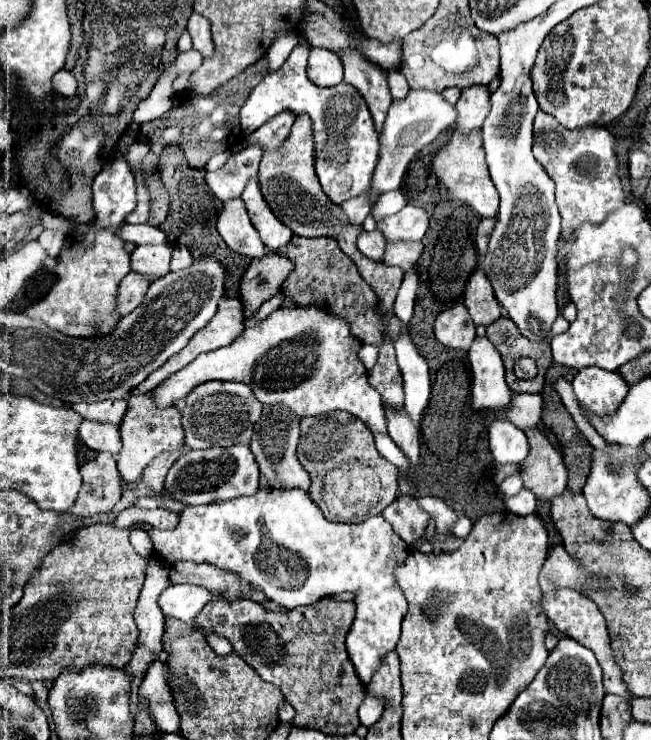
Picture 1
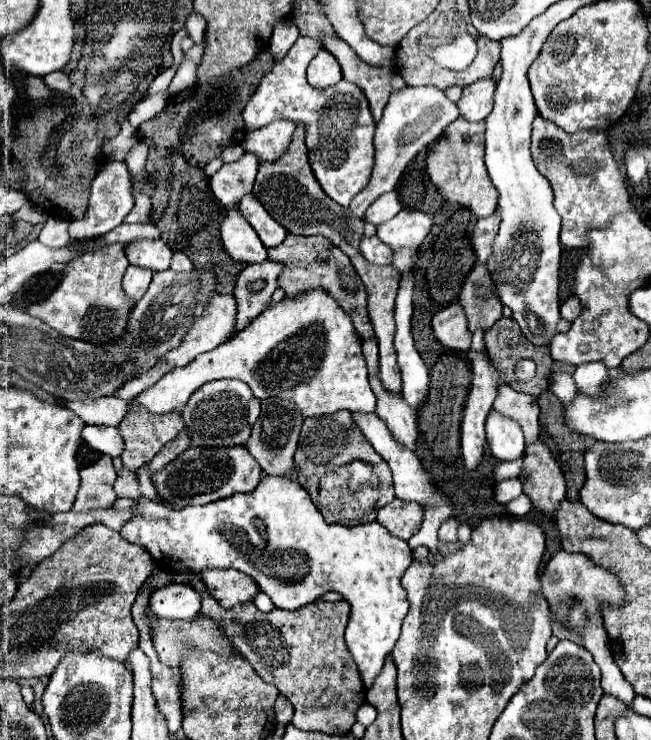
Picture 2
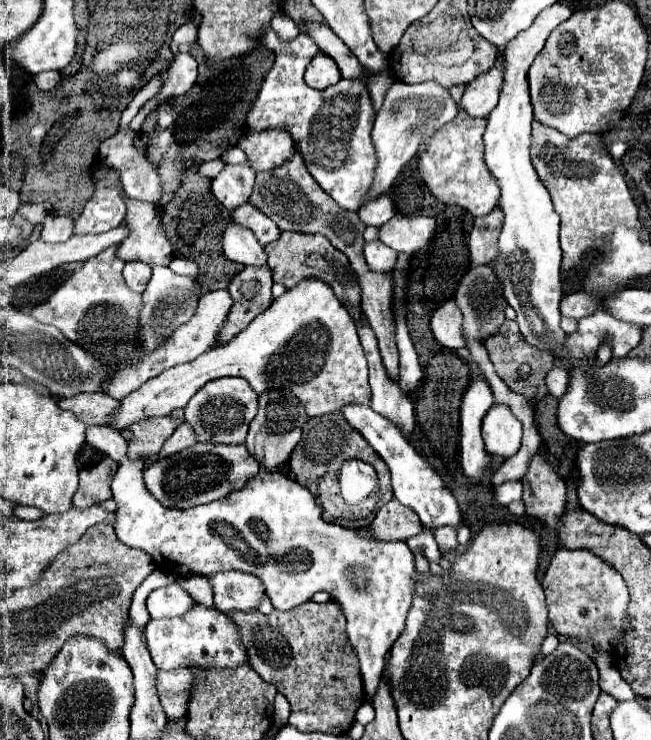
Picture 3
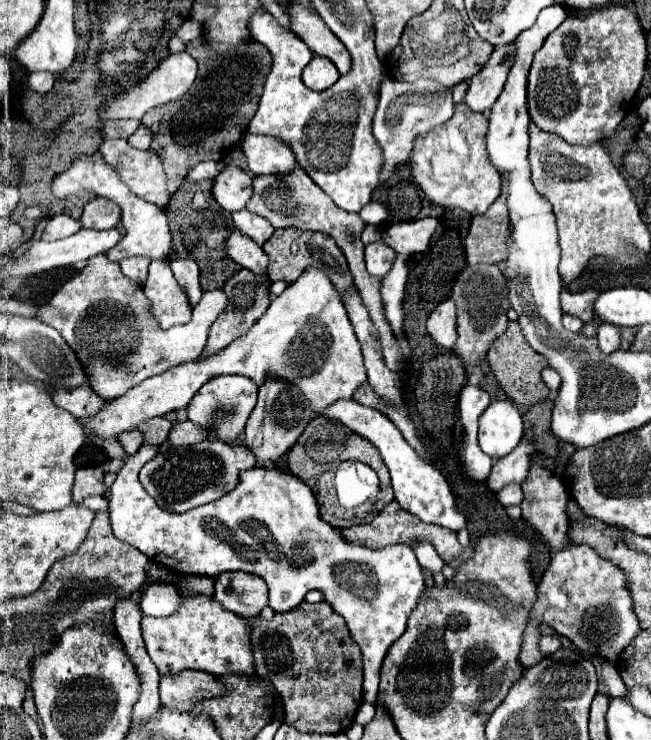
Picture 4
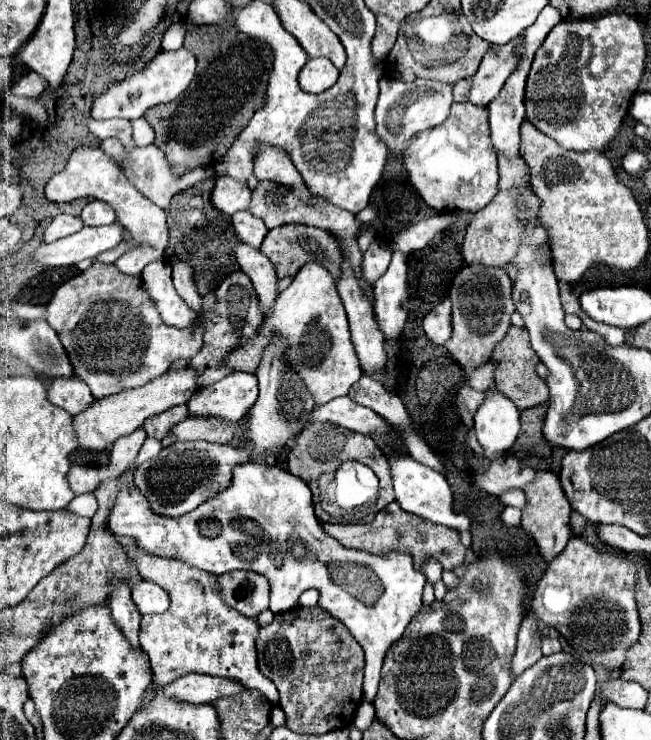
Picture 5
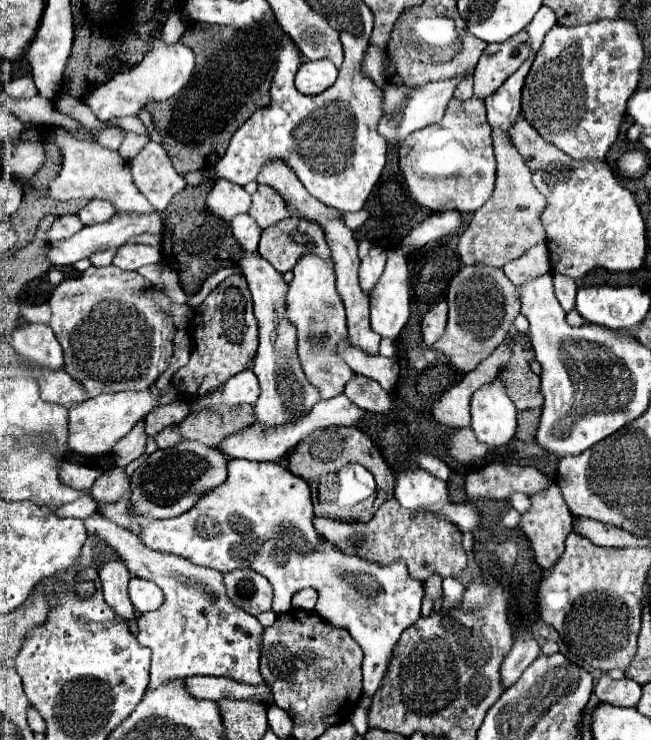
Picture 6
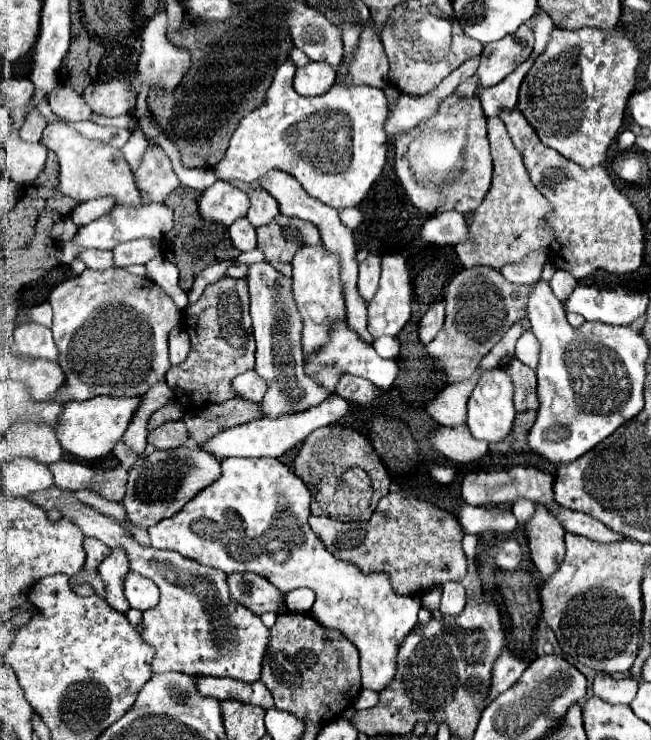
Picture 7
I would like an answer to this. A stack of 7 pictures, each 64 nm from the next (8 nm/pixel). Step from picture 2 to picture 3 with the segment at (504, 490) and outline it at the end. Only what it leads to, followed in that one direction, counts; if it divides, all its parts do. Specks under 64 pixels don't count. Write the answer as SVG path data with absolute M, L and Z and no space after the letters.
M508 482L508 484L502 484L500 488L496 488L496 500L502 506L506 506L514 500L520 500L520 498L522 498L522 484L520 482Z

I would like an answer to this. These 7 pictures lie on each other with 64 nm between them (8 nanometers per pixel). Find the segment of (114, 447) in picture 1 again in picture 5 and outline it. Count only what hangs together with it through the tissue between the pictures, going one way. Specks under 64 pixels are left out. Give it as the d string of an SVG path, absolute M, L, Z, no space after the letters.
M148 438L136 462L120 476L120 490L108 518L110 530L116 536L136 540L148 554L182 560L192 568L216 576L232 570L252 570L266 576L270 582L270 610L276 614L292 610L302 592L316 588L320 592L320 608L338 618L366 654L364 700L372 702L378 692L380 668L388 648L400 640L410 620L422 608L426 580L414 568L412 556L408 552L376 556L364 550L344 548L336 538L324 534L314 514L308 484L264 462L236 466L232 484L222 494L180 518L154 514L148 498L136 488L132 472L160 450L160 440Z

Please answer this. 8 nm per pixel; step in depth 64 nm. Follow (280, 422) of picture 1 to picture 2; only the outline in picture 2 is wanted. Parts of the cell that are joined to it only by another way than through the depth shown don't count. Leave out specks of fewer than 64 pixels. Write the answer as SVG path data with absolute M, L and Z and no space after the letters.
M262 402L262 414L252 428L252 436L246 444L250 454L256 458L264 474L282 476L290 480L298 480L298 468L294 464L294 452L300 436L300 424L304 416L296 410L292 402Z

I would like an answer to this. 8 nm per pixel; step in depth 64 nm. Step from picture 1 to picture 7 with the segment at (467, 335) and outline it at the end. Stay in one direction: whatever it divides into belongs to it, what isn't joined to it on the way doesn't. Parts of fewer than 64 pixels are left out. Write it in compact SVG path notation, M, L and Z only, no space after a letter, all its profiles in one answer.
M438 302L434 306L430 306L430 310L422 316L420 324L418 324L418 332L420 332L420 342L428 344L436 338L436 334L442 330L444 324L444 302Z

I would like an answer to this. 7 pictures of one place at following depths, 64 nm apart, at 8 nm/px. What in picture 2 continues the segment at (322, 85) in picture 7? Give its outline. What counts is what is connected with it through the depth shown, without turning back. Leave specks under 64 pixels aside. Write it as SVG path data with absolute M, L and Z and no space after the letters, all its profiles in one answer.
M320 48L320 52L308 64L308 82L314 88L328 88L338 84L340 80L342 80L342 70L338 60L328 50Z

